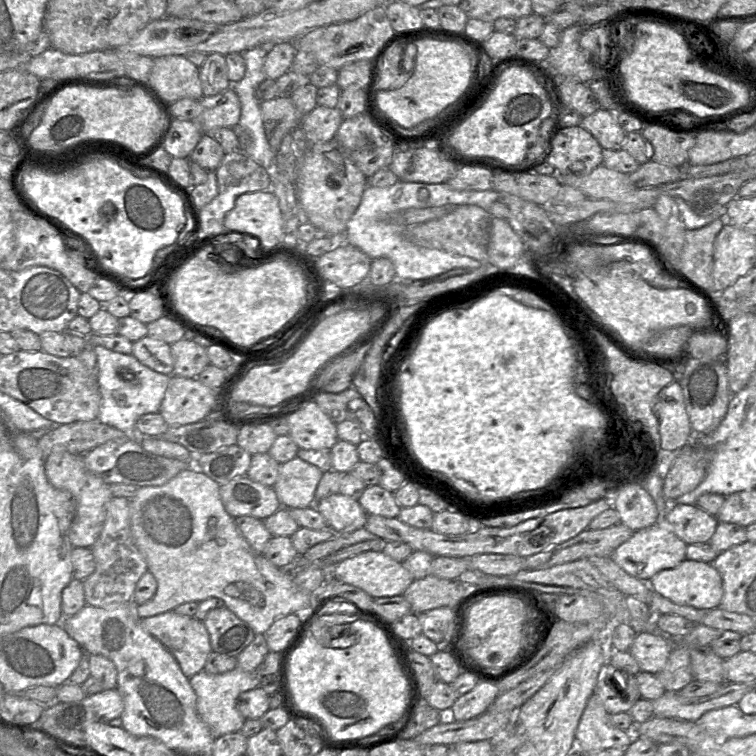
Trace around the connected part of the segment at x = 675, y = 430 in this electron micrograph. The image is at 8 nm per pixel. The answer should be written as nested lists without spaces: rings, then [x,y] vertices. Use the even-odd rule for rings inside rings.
[[[673,381],[658,394],[654,414],[659,421],[661,451],[679,451],[693,437],[686,412],[683,390],[678,381]]]

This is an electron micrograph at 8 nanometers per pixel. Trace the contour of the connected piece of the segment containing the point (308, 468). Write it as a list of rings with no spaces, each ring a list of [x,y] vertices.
[[[297,456],[280,464],[273,486],[282,507],[307,508],[315,503],[315,492],[323,472]]]

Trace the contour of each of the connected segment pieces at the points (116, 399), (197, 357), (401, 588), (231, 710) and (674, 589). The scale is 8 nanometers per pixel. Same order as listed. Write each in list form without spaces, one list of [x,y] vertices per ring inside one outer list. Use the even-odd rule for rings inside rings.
[[[95,346],[93,349],[97,360],[97,381],[101,396],[97,420],[126,433],[127,436],[136,435],[137,420],[142,415],[159,412],[171,375],[148,368],[132,354],[114,352],[103,346]],[[120,369],[131,371],[134,379],[130,381],[121,379]]]
[[[181,339],[170,347],[174,361],[174,375],[197,378],[209,365],[207,350],[194,341]]]
[[[382,550],[362,552],[338,563],[334,568],[334,578],[365,591],[373,598],[402,595],[415,580],[403,562],[398,562]]]
[[[238,666],[231,671],[221,674],[212,674],[202,670],[192,676],[189,681],[197,695],[198,714],[208,725],[215,738],[241,730],[246,718],[237,708],[237,698],[241,693],[260,685],[259,676],[256,672],[247,672]]]
[[[685,559],[671,569],[664,569],[655,574],[650,580],[651,589],[670,599],[674,603],[687,605],[699,610],[719,607],[723,597],[723,584],[720,573],[712,563]]]

